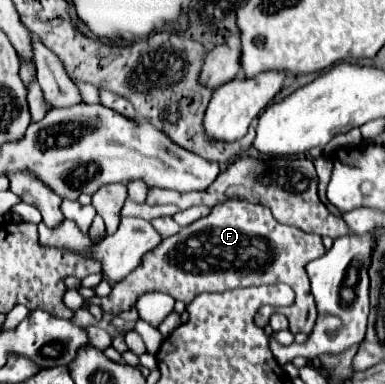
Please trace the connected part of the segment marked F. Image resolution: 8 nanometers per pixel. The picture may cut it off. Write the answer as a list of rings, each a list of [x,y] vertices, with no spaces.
[[[227,199],[211,209],[211,213],[187,227],[177,235],[163,239],[147,257],[143,257],[139,269],[119,281],[109,297],[93,297],[105,313],[119,315],[135,305],[137,297],[149,291],[169,293],[173,299],[189,305],[199,293],[229,291],[253,285],[285,283],[295,291],[295,303],[289,307],[261,307],[255,313],[255,323],[265,327],[271,313],[287,315],[293,333],[311,333],[315,325],[315,301],[309,289],[309,277],[305,265],[325,253],[321,237],[305,233],[297,227],[287,227],[271,215],[265,205],[249,203],[241,199]]]

